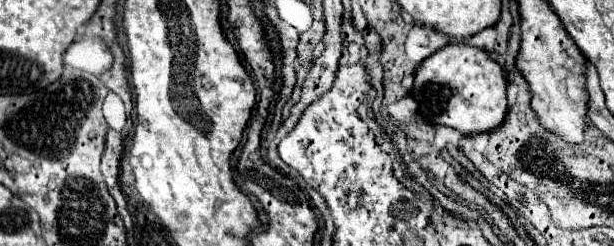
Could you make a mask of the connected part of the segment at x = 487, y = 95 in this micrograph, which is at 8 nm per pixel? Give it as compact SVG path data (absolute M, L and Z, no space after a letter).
M447 44L427 60L419 64L419 70L415 72L415 86L411 96L419 104L419 114L431 122L433 126L449 126L463 136L475 136L483 132L493 132L507 112L507 80L503 74L503 68L489 58L485 50L467 46L467 44Z

